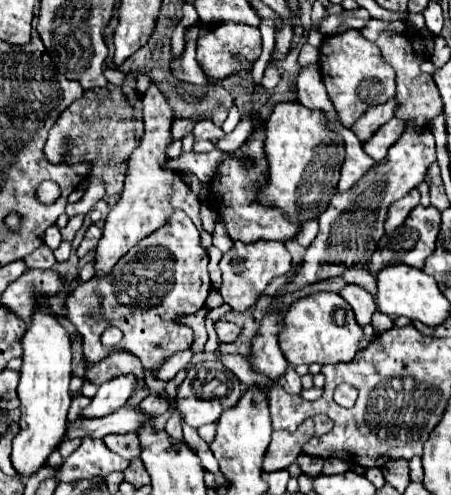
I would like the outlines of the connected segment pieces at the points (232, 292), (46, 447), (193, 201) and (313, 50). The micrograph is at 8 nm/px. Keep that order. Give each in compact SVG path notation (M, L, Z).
M261 240L249 246L245 246L243 242L235 242L231 252L227 252L221 258L221 270L223 270L223 284L219 292L225 304L229 304L237 312L243 312L251 304L255 304L255 300L261 296L261 292L273 278L291 272L291 254L283 246L283 242L277 240Z
M41 302L41 306L33 314L33 322L25 332L23 338L23 366L21 366L21 382L19 382L19 400L21 400L21 432L13 438L13 452L11 462L17 474L21 476L33 476L41 466L45 466L51 452L61 444L65 432L67 432L67 410L71 406L71 392L69 392L69 380L71 380L71 342L67 330L57 322L57 318L47 310L47 304Z
M155 84L149 86L149 90L145 92L145 96L141 100L143 100L145 134L143 134L141 146L137 146L137 150L129 158L129 168L127 168L127 178L125 178L125 186L121 192L121 200L107 214L107 220L103 226L103 236L97 244L97 254L95 254L97 276L109 274L111 268L117 264L117 260L121 256L125 256L129 248L133 248L137 242L141 242L153 230L163 226L175 208L181 208L189 214L189 218L193 220L193 224L200 231L201 246L205 246L205 250L211 246L211 234L203 232L202 223L199 220L199 200L187 188L187 184L181 180L179 172L161 168L163 162L167 160L165 148L171 144L171 122L173 122L171 108Z
M306 43L302 47L299 57L298 57L298 63L300 67L307 66L308 63L311 63L311 61L318 61L319 52L320 52L319 48Z

